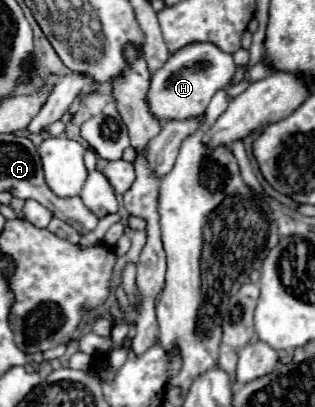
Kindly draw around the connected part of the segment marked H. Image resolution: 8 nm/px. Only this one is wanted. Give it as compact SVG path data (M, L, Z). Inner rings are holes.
M194 42L190 46L184 46L182 50L174 52L168 62L152 76L152 84L148 90L148 102L150 110L158 118L170 118L170 120L188 120L200 116L210 98L220 90L226 88L236 72L236 64L232 60L232 54L222 52L212 42Z

